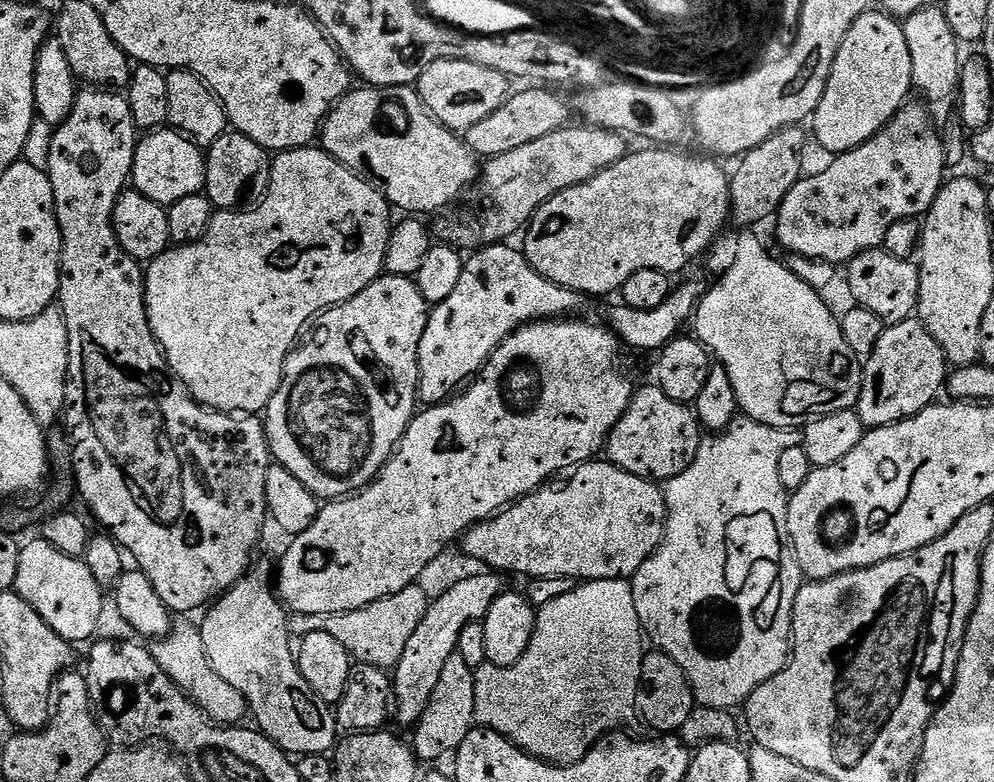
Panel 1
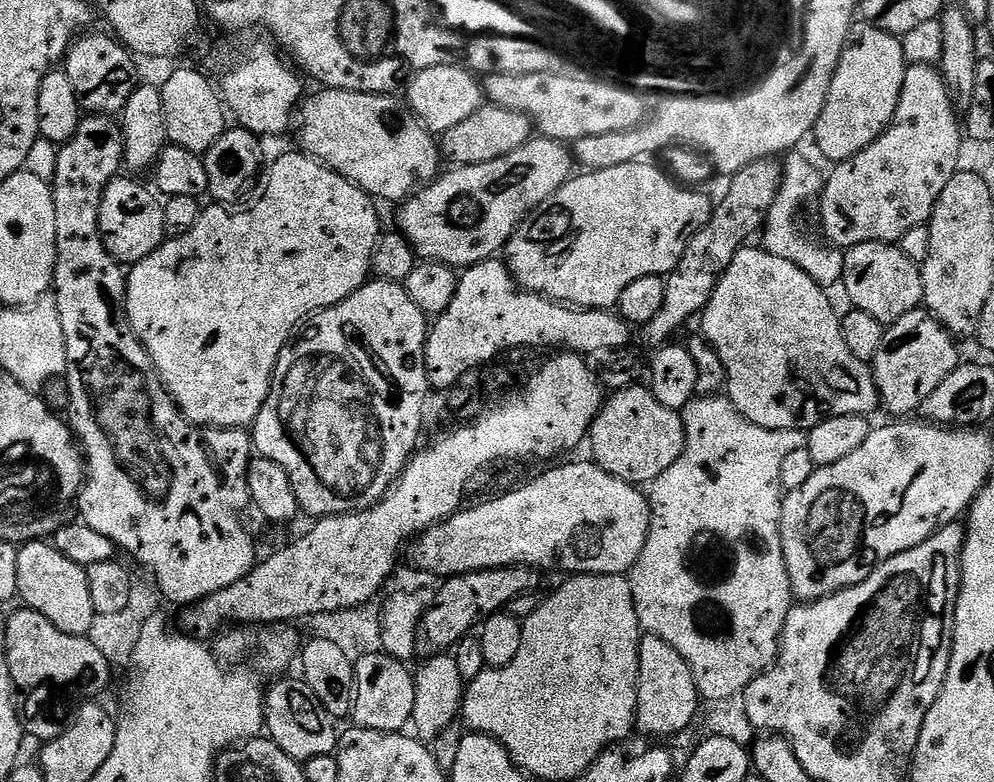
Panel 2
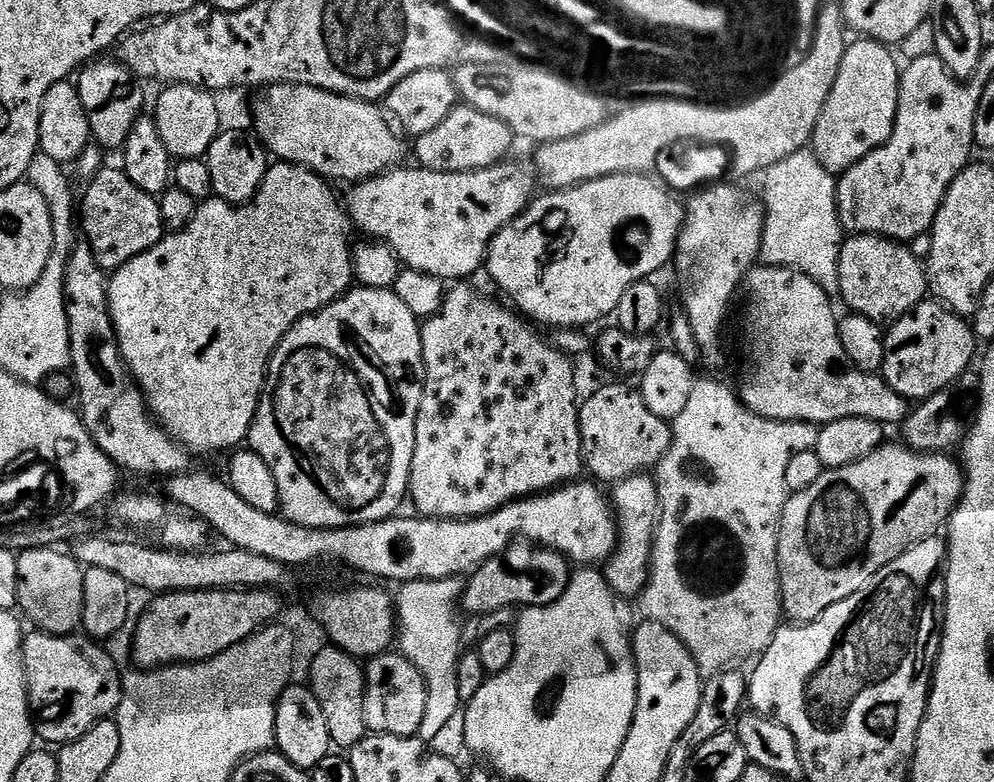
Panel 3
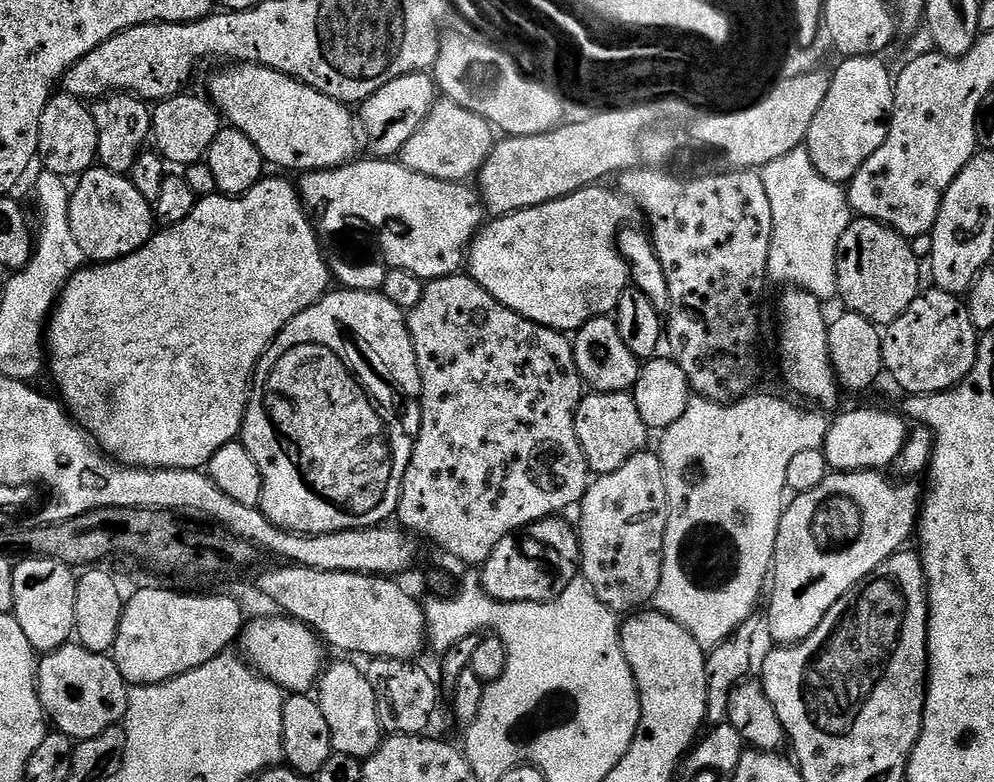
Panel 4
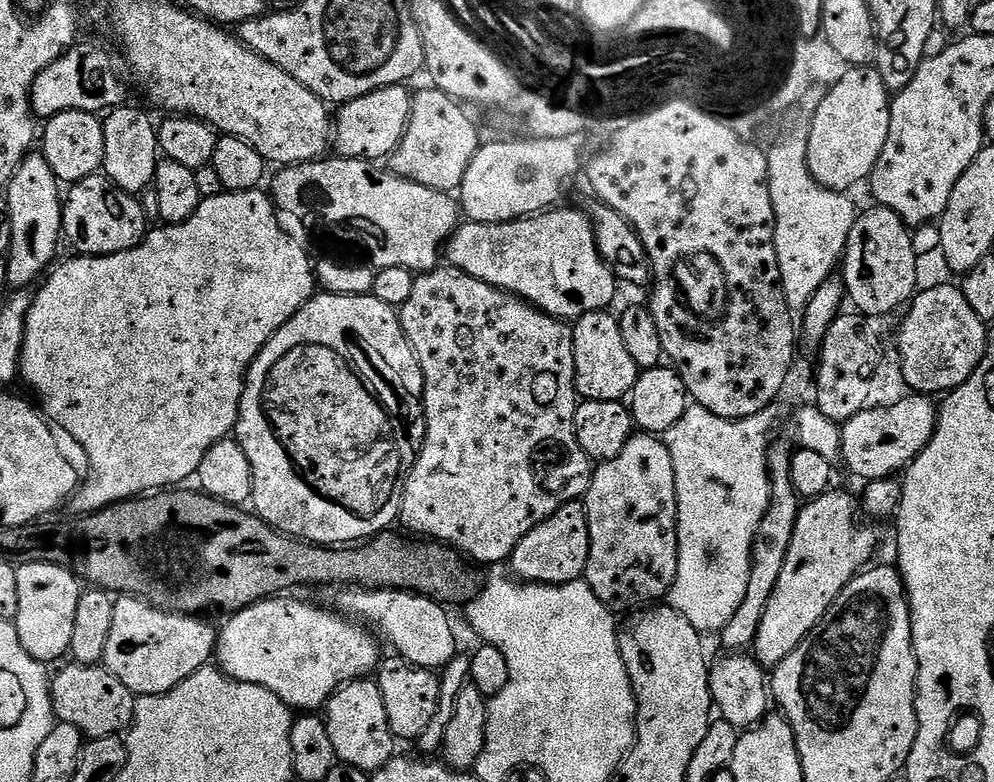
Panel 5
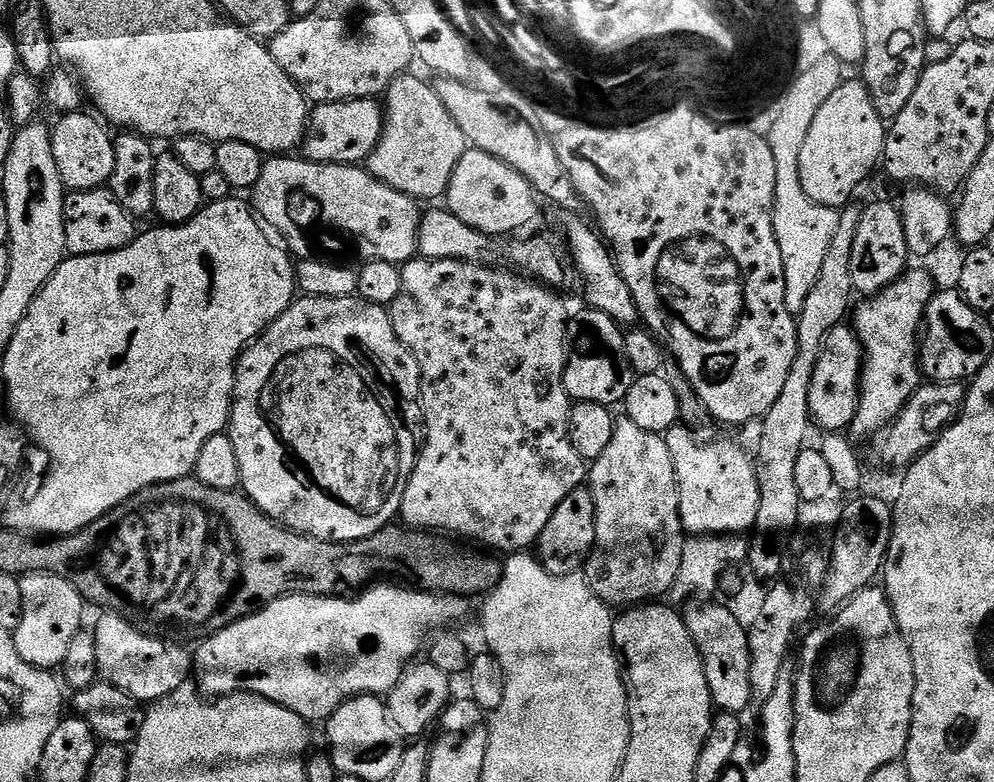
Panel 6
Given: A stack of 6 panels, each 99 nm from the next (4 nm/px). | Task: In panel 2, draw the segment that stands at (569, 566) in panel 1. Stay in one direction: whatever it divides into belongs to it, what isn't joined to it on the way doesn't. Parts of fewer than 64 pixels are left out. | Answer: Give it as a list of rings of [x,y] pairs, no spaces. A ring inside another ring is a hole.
[[[591,459],[577,464],[564,464],[561,468],[548,466],[541,476],[529,484],[504,492],[493,500],[465,507],[441,524],[426,529],[416,537],[412,548],[411,563],[417,569],[430,572],[436,578],[461,576],[467,572],[488,572],[492,568],[557,568],[564,574],[581,576],[622,576],[631,573],[638,562],[652,525],[652,505],[639,487],[606,474]]]

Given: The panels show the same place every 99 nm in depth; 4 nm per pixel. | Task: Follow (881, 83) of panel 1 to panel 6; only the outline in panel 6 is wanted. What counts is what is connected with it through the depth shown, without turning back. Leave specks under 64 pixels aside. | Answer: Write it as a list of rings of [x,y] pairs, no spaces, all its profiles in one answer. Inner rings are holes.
[[[845,79],[818,110],[802,144],[802,190],[822,206],[843,209],[855,197],[856,187],[881,163],[885,135],[886,121],[878,114],[863,79]]]

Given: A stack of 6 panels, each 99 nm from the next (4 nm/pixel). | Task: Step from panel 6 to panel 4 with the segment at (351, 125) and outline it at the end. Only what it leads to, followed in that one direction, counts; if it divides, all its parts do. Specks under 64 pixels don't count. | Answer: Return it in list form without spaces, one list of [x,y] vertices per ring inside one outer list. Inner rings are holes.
[[[413,70],[405,76],[394,78],[394,82],[386,82],[382,90],[363,101],[358,108],[358,120],[362,125],[363,135],[364,132],[368,135],[368,144],[372,147],[371,155],[376,158],[392,158],[399,154],[414,130],[422,126],[437,99],[435,79],[431,75]]]

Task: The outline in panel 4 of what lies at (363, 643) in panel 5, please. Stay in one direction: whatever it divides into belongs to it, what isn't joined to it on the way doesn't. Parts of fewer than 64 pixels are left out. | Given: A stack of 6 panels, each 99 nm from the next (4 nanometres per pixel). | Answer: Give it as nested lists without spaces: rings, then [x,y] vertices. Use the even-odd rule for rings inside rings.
[[[283,614],[265,620],[253,620],[242,633],[243,655],[261,676],[273,680],[288,694],[308,694],[317,687],[325,667],[325,645],[307,624]]]

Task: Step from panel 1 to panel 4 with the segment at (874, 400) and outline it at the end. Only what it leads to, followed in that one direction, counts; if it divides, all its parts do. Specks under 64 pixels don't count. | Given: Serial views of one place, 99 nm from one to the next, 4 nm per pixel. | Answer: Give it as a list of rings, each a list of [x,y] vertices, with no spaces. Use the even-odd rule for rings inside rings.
[[[928,286],[919,296],[910,302],[906,314],[883,329],[882,354],[884,355],[884,372],[892,375],[892,380],[904,391],[913,396],[929,396],[935,392],[946,392],[956,387],[972,372],[976,361],[978,333],[974,322],[970,322],[968,305],[955,292],[943,292],[935,286]]]

